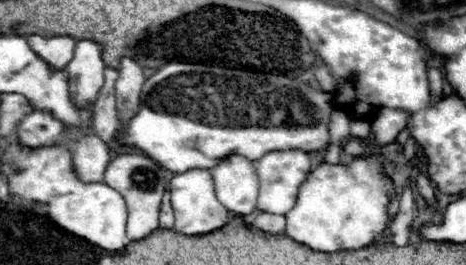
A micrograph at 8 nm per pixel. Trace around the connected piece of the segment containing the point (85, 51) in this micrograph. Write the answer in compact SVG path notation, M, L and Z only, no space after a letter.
M82 39L76 43L72 61L68 63L70 91L76 105L94 105L102 85L104 85L104 47L92 39Z

